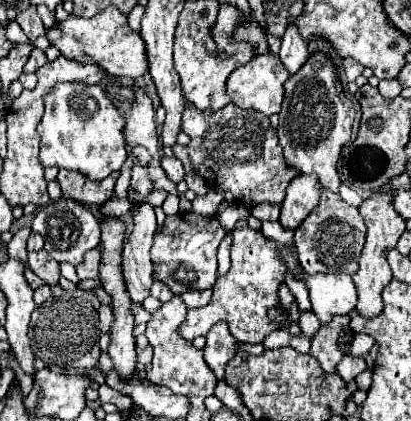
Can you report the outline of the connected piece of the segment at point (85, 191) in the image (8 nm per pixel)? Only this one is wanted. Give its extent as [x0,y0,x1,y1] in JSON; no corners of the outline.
[58,169,118,205]

